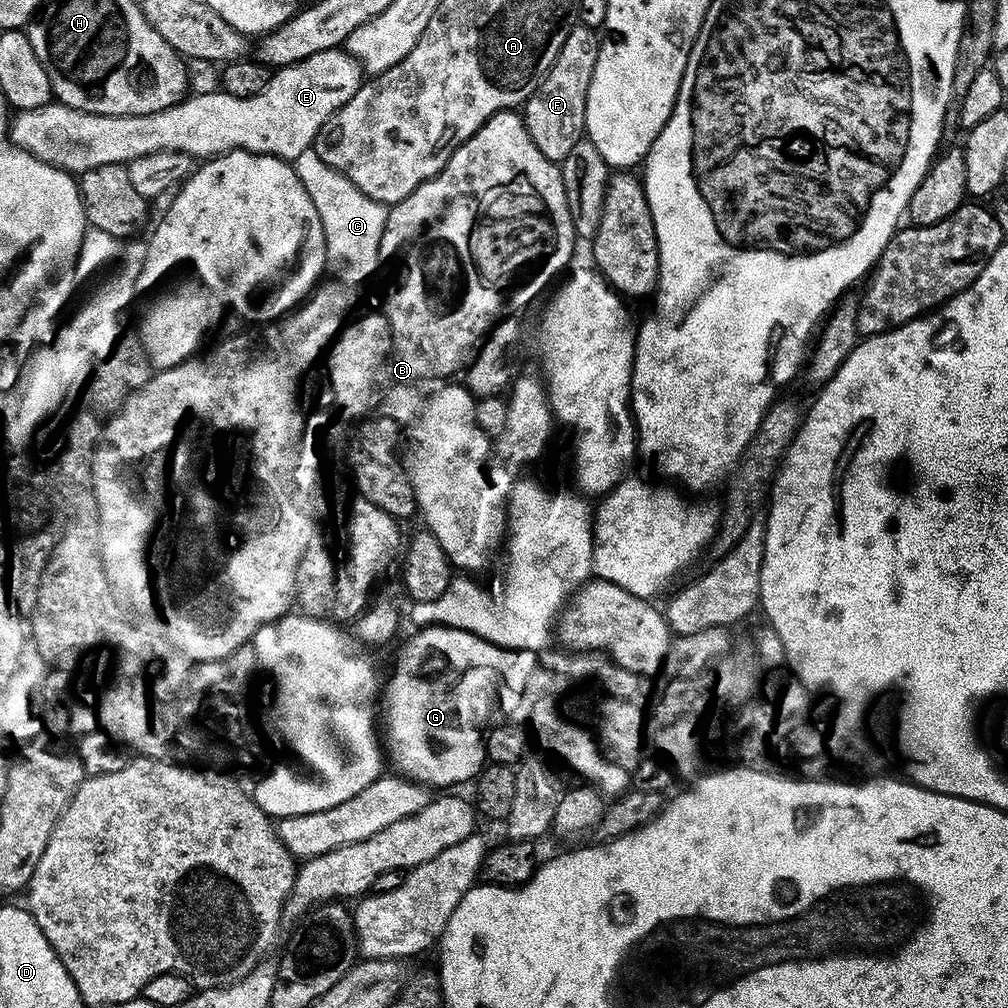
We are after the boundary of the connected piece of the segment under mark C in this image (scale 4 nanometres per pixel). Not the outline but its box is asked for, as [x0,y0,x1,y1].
[294,147,388,286]

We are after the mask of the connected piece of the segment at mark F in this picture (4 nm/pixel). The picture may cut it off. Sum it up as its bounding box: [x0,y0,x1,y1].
[522,22,601,164]

